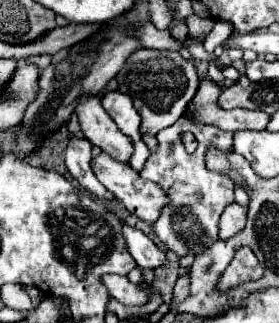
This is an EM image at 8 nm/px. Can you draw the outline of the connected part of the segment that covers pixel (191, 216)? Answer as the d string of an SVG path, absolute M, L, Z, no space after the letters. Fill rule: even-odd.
M181 118L181 122L175 122L173 126L161 130L157 134L157 142L159 142L159 148L147 158L139 174L145 180L157 182L173 198L173 206L167 206L161 218L155 224L151 224L151 228L155 230L159 240L175 254L179 256L185 256L187 252L199 254L209 244L219 240L217 236L219 216L225 210L225 206L233 202L233 188L235 188L233 180L227 174L207 170L205 154L211 146L215 146L221 152L233 150L233 132L225 132L213 124L201 124L189 118ZM185 132L191 132L199 142L195 154L187 154L181 144L181 136Z

